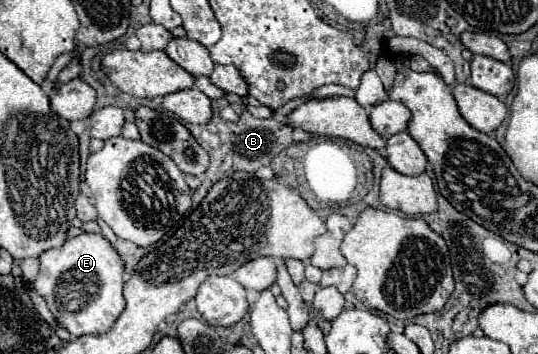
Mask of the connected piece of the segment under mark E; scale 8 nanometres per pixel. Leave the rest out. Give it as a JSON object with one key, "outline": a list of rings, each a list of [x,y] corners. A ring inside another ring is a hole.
{"outline":[[[81,233],[67,239],[65,245],[57,249],[47,249],[39,259],[41,269],[33,287],[47,301],[59,325],[63,325],[73,337],[107,333],[107,329],[111,329],[125,309],[125,263],[109,239],[101,233]]]}

